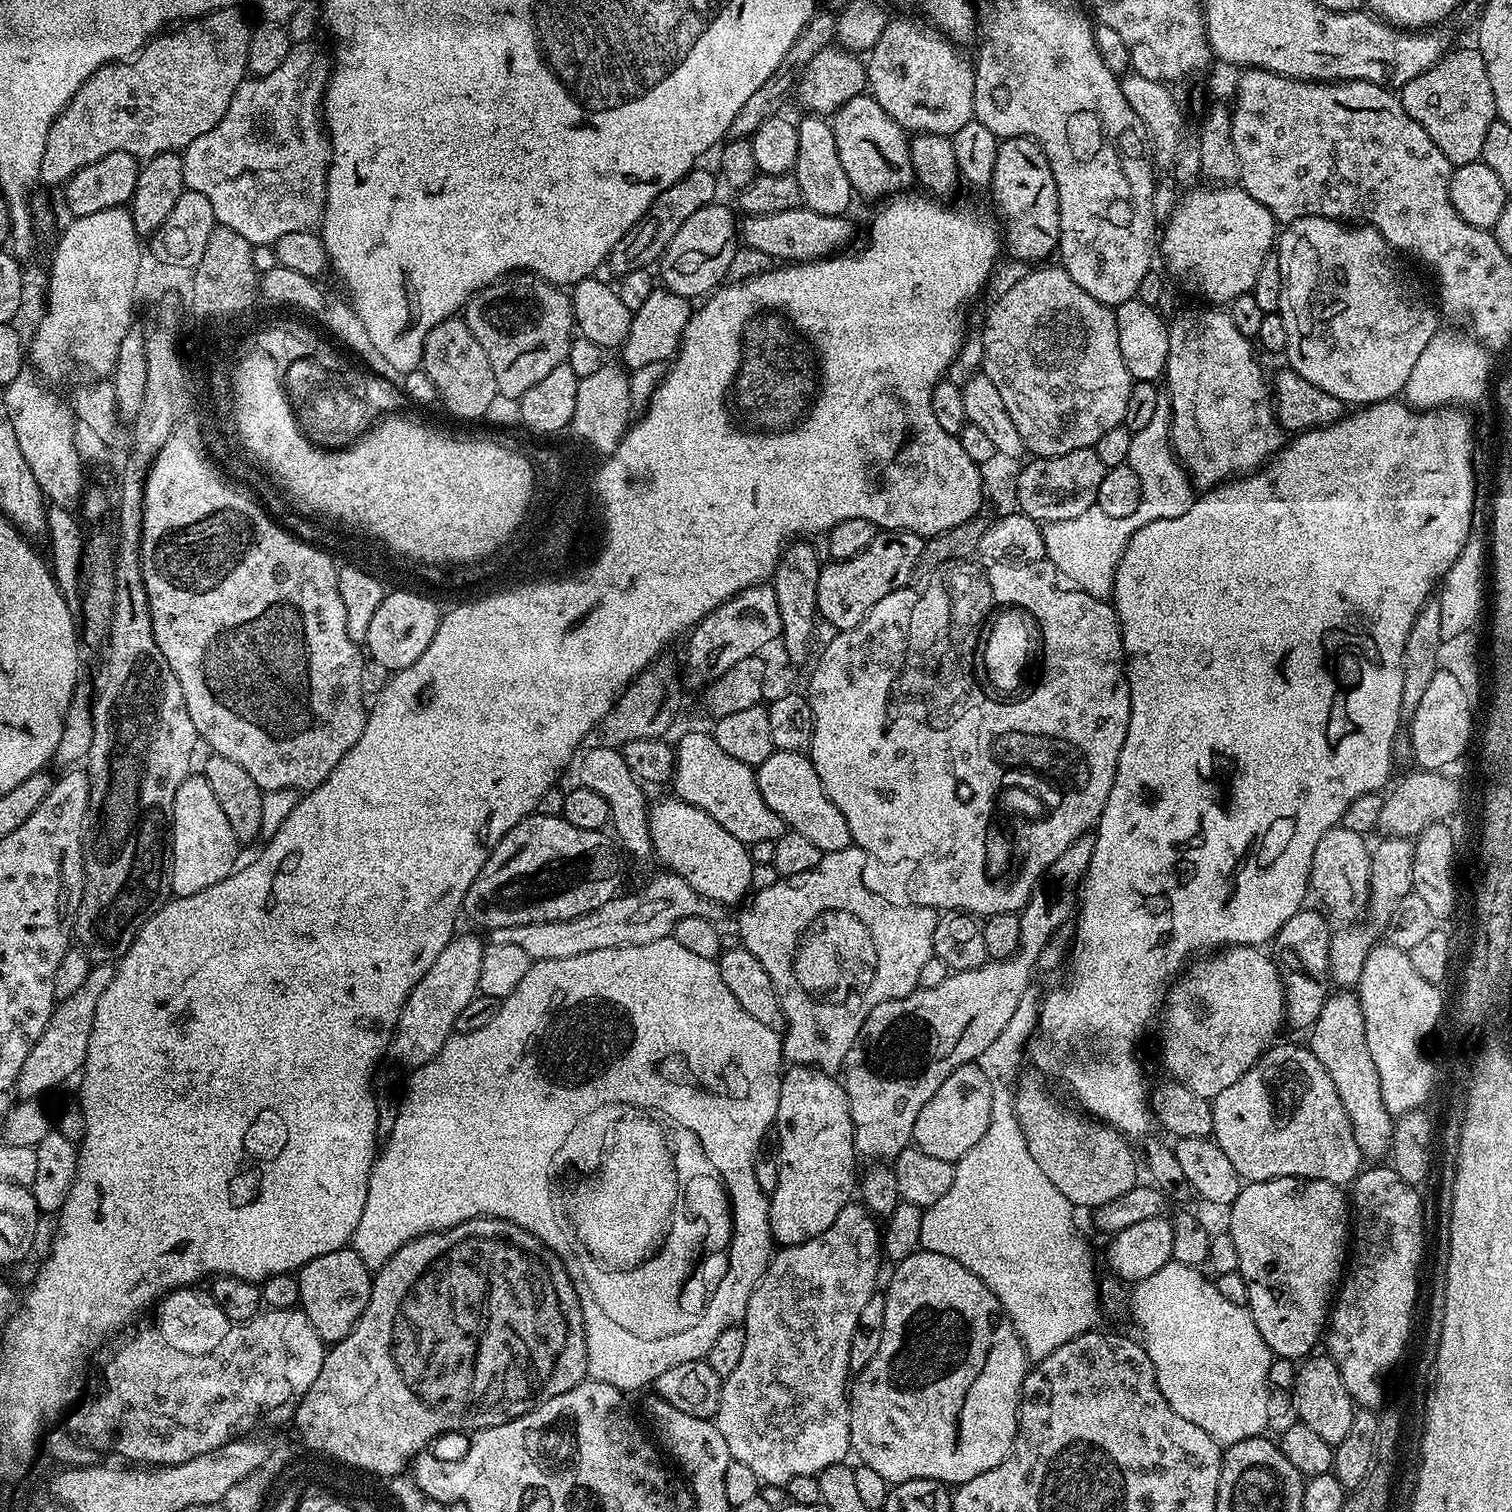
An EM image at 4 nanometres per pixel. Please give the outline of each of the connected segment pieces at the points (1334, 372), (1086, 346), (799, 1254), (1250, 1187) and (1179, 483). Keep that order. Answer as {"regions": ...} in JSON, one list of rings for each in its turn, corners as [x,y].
{"regions":[[[[1303,216],[1291,220],[1279,233],[1278,255],[1284,283],[1284,300],[1278,315],[1286,326],[1287,367],[1348,406],[1367,406],[1399,397],[1410,370],[1414,370],[1414,362],[1438,335],[1438,308],[1408,277],[1396,249],[1369,225],[1353,226],[1325,216]]],[[[1048,266],[1033,267],[1021,281],[1011,286],[1010,290],[999,293],[984,320],[985,332],[982,333],[984,342],[984,360],[982,365],[983,375],[998,386],[998,394],[1002,394],[1002,402],[1006,402],[1006,410],[1010,410],[1010,418],[1014,418],[1014,426],[1018,426],[1018,434],[1022,434],[1025,449],[1033,457],[1057,456],[1070,454],[1070,450],[1082,450],[1093,447],[1106,430],[1114,430],[1114,426],[1124,423],[1126,414],[1126,401],[1130,399],[1130,390],[1134,383],[1132,376],[1126,370],[1126,362],[1122,362],[1122,350],[1118,350],[1118,326],[1116,313],[1109,305],[1098,302],[1098,298],[1090,298],[1074,278],[1062,266],[1044,268]]],[[[849,1202],[845,1208],[838,1210],[838,1218],[834,1218],[834,1222],[830,1222],[830,1226],[826,1230],[822,1230],[822,1234],[818,1234],[818,1238],[810,1238],[806,1242],[801,1244],[790,1244],[781,1247],[779,1251],[773,1255],[772,1260],[768,1264],[768,1269],[763,1278],[758,1282],[758,1286],[754,1290],[754,1294],[750,1294],[750,1306],[746,1306],[746,1314],[744,1315],[744,1323],[742,1325],[744,1333],[746,1334],[746,1347],[742,1353],[742,1362],[738,1362],[737,1368],[734,1369],[734,1374],[723,1377],[720,1386],[720,1405],[716,1411],[714,1417],[714,1423],[722,1433],[722,1437],[725,1439],[728,1445],[729,1454],[731,1459],[741,1463],[745,1463],[750,1470],[754,1470],[754,1474],[758,1474],[761,1485],[781,1485],[787,1486],[790,1482],[790,1478],[798,1478],[798,1474],[806,1474],[807,1476],[817,1477],[820,1472],[826,1470],[827,1467],[834,1466],[835,1464],[845,1463],[849,1459],[852,1452],[852,1443],[850,1442],[850,1414],[848,1413],[848,1405],[850,1403],[850,1396],[846,1389],[850,1384],[850,1369],[848,1363],[850,1362],[850,1338],[854,1338],[854,1330],[859,1328],[860,1319],[862,1318],[862,1310],[866,1306],[866,1302],[870,1302],[872,1296],[877,1295],[878,1288],[876,1288],[876,1279],[880,1276],[880,1260],[882,1261],[882,1228],[878,1223],[877,1217],[873,1216],[863,1203]]],[[[1296,1176],[1274,1178],[1273,1180],[1253,1180],[1241,1187],[1238,1198],[1234,1198],[1234,1202],[1227,1209],[1228,1225],[1226,1225],[1226,1231],[1234,1242],[1234,1247],[1238,1250],[1239,1272],[1246,1282],[1246,1290],[1248,1291],[1247,1309],[1252,1313],[1254,1326],[1258,1326],[1258,1334],[1262,1334],[1264,1344],[1270,1349],[1273,1357],[1285,1356],[1288,1360],[1297,1359],[1296,1361],[1299,1361],[1315,1349],[1312,1347],[1319,1340],[1321,1343],[1322,1333],[1330,1319],[1330,1305],[1333,1303],[1334,1293],[1341,1283],[1346,1271],[1346,1261],[1350,1256],[1350,1200],[1346,1192],[1346,1197],[1344,1197],[1344,1192],[1345,1189],[1339,1184],[1331,1184],[1325,1180],[1299,1180]]],[[[1162,394],[1158,398],[1154,418],[1150,418],[1150,423],[1142,426],[1142,430],[1132,433],[1130,457],[1144,457],[1134,464],[1142,482],[1142,502],[1138,502],[1138,510],[1134,510],[1130,518],[1110,518],[1110,514],[1102,514],[1102,510],[1095,507],[1086,510],[1086,514],[1078,514],[1078,518],[1065,518],[1062,522],[1043,525],[1047,560],[1068,583],[1094,598],[1108,600],[1111,597],[1118,562],[1135,532],[1150,522],[1178,518],[1178,514],[1186,514],[1186,510],[1190,510],[1194,485],[1172,450],[1171,418],[1172,405],[1168,403],[1167,395]]]]}

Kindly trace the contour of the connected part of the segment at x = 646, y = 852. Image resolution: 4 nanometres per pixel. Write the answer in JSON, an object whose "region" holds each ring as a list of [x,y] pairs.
{"region":[[[594,747],[588,748],[585,753],[578,768],[579,785],[606,798],[611,806],[610,826],[621,849],[638,860],[648,856],[650,858],[653,855],[648,826],[650,804],[649,801],[646,802],[641,781],[636,779],[626,764],[623,751],[610,747]]]}

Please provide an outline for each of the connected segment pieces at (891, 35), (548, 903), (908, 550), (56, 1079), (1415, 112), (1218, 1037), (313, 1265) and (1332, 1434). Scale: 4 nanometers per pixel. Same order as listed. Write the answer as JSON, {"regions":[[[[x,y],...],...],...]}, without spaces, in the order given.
{"regions":[[[[889,19],[882,30],[882,38],[878,38],[866,56],[867,91],[876,99],[878,106],[882,106],[882,110],[886,110],[886,114],[890,114],[890,118],[894,118],[894,122],[909,133],[929,132],[955,137],[956,132],[974,118],[974,64],[956,49],[959,47],[948,36],[936,30],[929,31],[916,20]]],[[[563,815],[528,816],[500,839],[498,846],[482,866],[478,878],[474,878],[464,899],[463,911],[468,911],[468,916],[474,923],[481,924],[485,930],[491,930],[522,926],[526,922],[569,920],[598,910],[602,902],[610,902],[621,891],[621,853],[613,837],[604,835],[608,834],[603,831],[578,830],[578,826],[570,826],[570,822],[566,822]]],[[[880,530],[877,531],[875,538],[870,542],[870,546],[866,546],[866,550],[862,550],[862,554],[854,554],[854,558],[849,560],[832,560],[825,563],[821,567],[820,577],[818,578],[816,611],[819,619],[823,623],[825,620],[826,623],[833,624],[833,629],[836,630],[858,626],[858,622],[862,622],[862,618],[866,618],[868,611],[878,602],[882,602],[882,598],[886,598],[886,594],[905,587],[913,579],[916,563],[924,549],[924,542],[925,537],[913,532]]],[[[112,964],[93,966],[90,974],[86,974],[86,982],[82,982],[81,988],[70,994],[70,998],[59,1001],[52,1009],[50,1022],[46,1022],[42,1038],[34,1042],[34,1050],[26,1054],[26,1062],[22,1062],[22,1068],[18,1070],[14,1092],[17,1092],[20,1100],[43,1097],[43,1092],[66,1083],[72,1075],[75,1077],[83,1069],[94,1026],[94,1010],[98,1010],[98,998],[102,998],[106,986],[110,986],[113,971]]],[[[1479,47],[1460,48],[1449,50],[1430,70],[1418,74],[1418,78],[1410,78],[1398,95],[1406,114],[1430,134],[1434,146],[1446,154],[1446,158],[1454,166],[1462,164],[1475,164],[1482,154],[1482,141],[1486,138],[1486,130],[1490,130],[1492,123],[1498,119],[1496,115],[1496,103],[1494,102],[1494,90],[1490,90],[1490,74],[1488,63],[1482,58]]],[[[1228,946],[1216,955],[1220,954],[1221,956],[1216,956],[1213,960],[1197,959],[1191,965],[1193,968],[1187,969],[1188,976],[1181,975],[1169,987],[1162,1019],[1159,1021],[1160,1052],[1164,1055],[1165,1066],[1168,1067],[1167,1075],[1210,1102],[1218,1094],[1222,1094],[1226,1086],[1234,1086],[1234,1082],[1238,1082],[1242,1074],[1246,1074],[1256,1065],[1257,1060],[1277,1039],[1276,1031],[1280,1027],[1283,1029],[1286,1024],[1284,984],[1271,955],[1256,946]]],[[[350,1246],[339,1248],[330,1254],[322,1254],[299,1269],[298,1304],[306,1318],[310,1318],[310,1326],[314,1326],[321,1340],[335,1342],[350,1334],[350,1330],[372,1301],[373,1279],[373,1273]]],[[[1309,1355],[1299,1365],[1301,1368],[1296,1372],[1296,1389],[1292,1396],[1296,1399],[1299,1423],[1310,1426],[1310,1430],[1314,1430],[1314,1434],[1318,1434],[1322,1442],[1335,1446],[1342,1442],[1342,1438],[1346,1438],[1346,1433],[1350,1431],[1350,1422],[1354,1422],[1358,1408],[1346,1390],[1346,1382],[1342,1382],[1340,1368],[1331,1356],[1316,1355]]]]}

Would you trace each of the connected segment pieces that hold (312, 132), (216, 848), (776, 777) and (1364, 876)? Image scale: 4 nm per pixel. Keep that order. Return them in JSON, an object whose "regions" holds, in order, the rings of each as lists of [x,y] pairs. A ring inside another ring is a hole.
{"regions":[[[[307,40],[301,44],[293,44],[291,54],[286,58],[286,62],[282,62],[282,66],[278,66],[278,70],[273,70],[272,73],[265,76],[245,78],[238,86],[234,98],[230,98],[230,106],[226,110],[222,122],[218,122],[218,126],[214,126],[214,130],[206,130],[206,134],[202,134],[202,138],[194,138],[194,142],[190,142],[190,146],[183,149],[182,174],[184,175],[185,189],[189,192],[202,194],[210,201],[210,206],[214,206],[214,218],[219,227],[229,228],[237,234],[242,234],[242,238],[246,238],[246,242],[250,242],[253,246],[258,244],[275,245],[276,240],[282,238],[282,234],[294,234],[295,232],[315,229],[324,219],[324,199],[326,198],[328,165],[330,163],[330,141],[326,135],[325,125],[322,123],[322,101],[324,92],[328,88],[328,77],[331,76],[332,70],[333,65],[330,63],[329,53],[327,56],[316,45],[316,42]]],[[[203,774],[188,775],[182,786],[178,786],[172,807],[171,895],[198,894],[206,890],[206,886],[225,880],[238,867],[236,851],[238,845],[234,830],[230,830],[230,822],[226,814],[222,814],[222,806],[218,806],[218,798],[214,798],[210,782],[206,782]]],[[[773,750],[770,758],[756,768],[756,781],[758,790],[762,790],[762,798],[766,798],[766,806],[770,806],[791,831],[810,838],[820,853],[853,847],[850,826],[846,826],[842,810],[838,810],[826,794],[811,759],[805,753]]],[[[1341,826],[1326,830],[1314,849],[1310,888],[1320,895],[1323,907],[1340,919],[1340,922],[1356,922],[1367,913],[1370,894],[1370,844],[1363,835]]]]}

